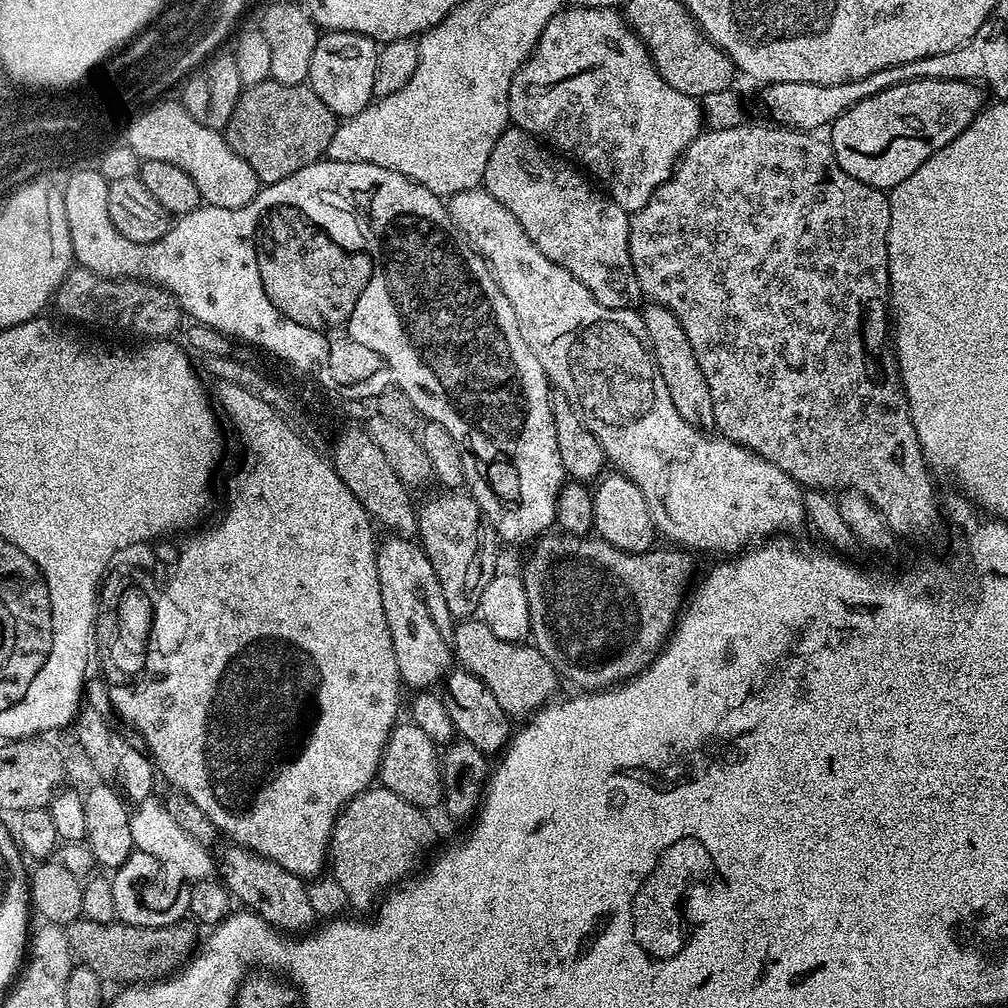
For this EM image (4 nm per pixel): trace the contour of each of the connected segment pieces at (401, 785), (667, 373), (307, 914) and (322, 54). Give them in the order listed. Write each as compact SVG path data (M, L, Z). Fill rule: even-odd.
M411 722L397 723L388 735L384 747L384 757L380 760L378 780L383 787L394 794L406 798L406 802L416 805L421 810L429 810L441 803L442 781L440 778L440 756L437 745L417 724Z
M655 302L647 306L649 308L645 307L642 315L648 346L652 350L652 357L656 359L656 370L662 374L662 382L666 382L670 402L674 402L674 410L678 410L684 421L698 431L711 433L716 426L714 398L710 398L710 386L706 386L702 366L698 366L698 358L694 358L694 350L690 346L690 338L686 338L686 330L682 330L682 324L666 306Z
M228 846L218 856L218 876L229 893L244 903L241 905L245 909L255 912L281 934L307 933L313 927L312 919L317 919L318 915L311 908L310 898L305 892L305 881L248 848Z
M325 31L314 46L307 83L338 118L357 116L366 105L373 103L377 51L377 41L357 32Z

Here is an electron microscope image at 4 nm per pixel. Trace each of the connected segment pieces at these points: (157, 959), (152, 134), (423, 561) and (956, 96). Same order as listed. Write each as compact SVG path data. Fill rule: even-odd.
M81 918L68 924L65 932L75 959L97 974L103 983L133 984L154 982L182 968L193 955L198 942L194 927L188 920L162 927L142 927L117 920L106 924Z
M179 99L163 100L137 111L129 119L126 125L126 147L141 161L170 162L170 166L186 170L186 174L194 178L194 186L198 186L204 204L219 208L241 208L249 204L262 187L254 170L250 170L242 157L234 154L217 129L202 126L202 122L190 118Z
M388 534L379 541L376 549L378 582L382 586L382 610L386 610L386 622L390 626L390 638L394 646L394 658L398 662L401 681L412 690L428 690L432 684L441 683L442 674L454 664L454 618L450 606L446 606L446 594L438 586L438 574L430 566L430 558L415 539Z
M911 80L898 86L890 86L874 98L862 98L858 106L850 106L846 114L842 114L830 125L830 143L832 152L838 158L838 166L850 174L850 178L858 178L858 182L866 182L866 186L874 186L881 190L898 187L930 154L942 150L962 130L966 130L974 122L974 118L985 107L986 92L979 83L970 80Z

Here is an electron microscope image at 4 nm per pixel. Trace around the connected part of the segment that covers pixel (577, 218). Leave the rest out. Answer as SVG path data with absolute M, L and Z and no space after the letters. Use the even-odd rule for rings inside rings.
M509 126L490 150L482 187L518 218L522 230L550 262L574 274L602 306L633 310L641 307L640 283L630 258L629 213L589 183L567 159L557 158L528 132Z

